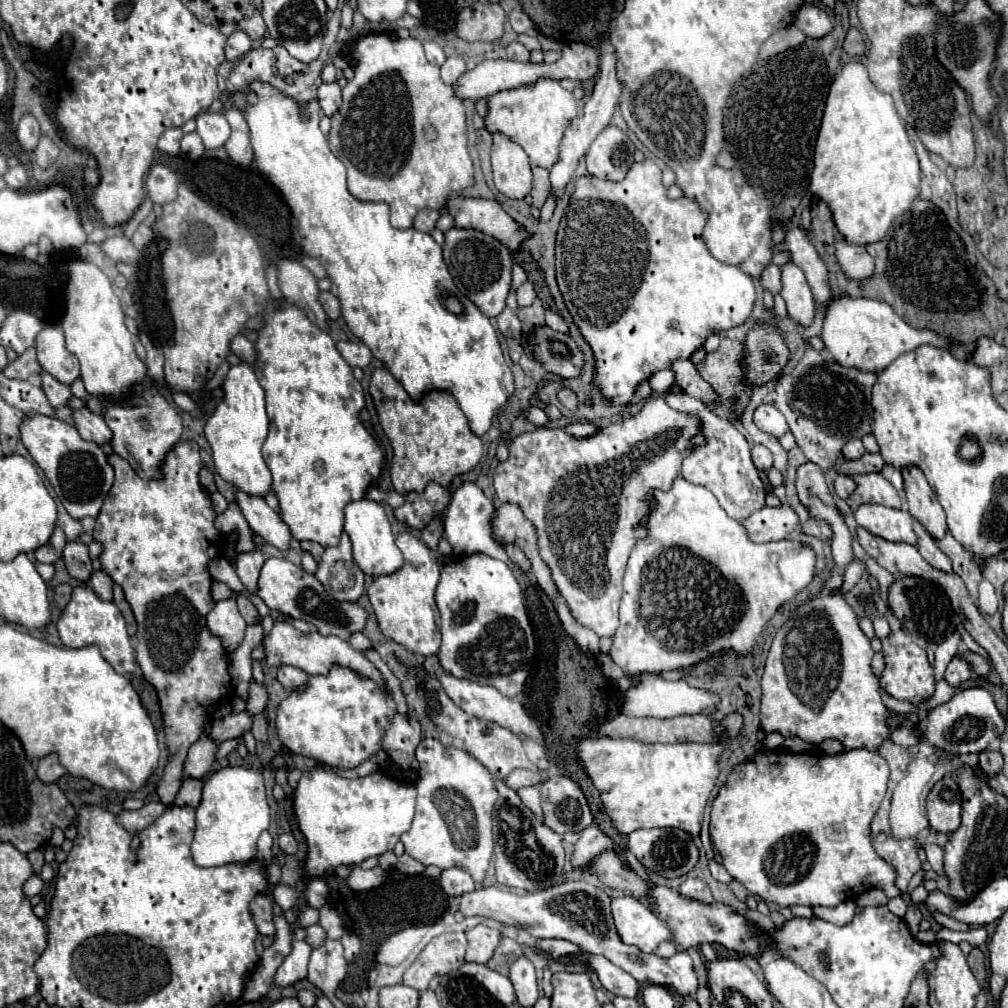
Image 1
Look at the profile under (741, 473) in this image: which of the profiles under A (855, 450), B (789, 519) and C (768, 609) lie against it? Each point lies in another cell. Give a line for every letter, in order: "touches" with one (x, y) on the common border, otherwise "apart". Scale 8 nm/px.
A: apart
B: touches (752, 512)
C: touches (713, 494)

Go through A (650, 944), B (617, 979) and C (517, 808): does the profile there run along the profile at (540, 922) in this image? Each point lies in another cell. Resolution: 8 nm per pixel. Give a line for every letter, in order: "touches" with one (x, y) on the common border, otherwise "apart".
A: touches (620, 936)
B: touches (616, 965)
C: touches (545, 887)

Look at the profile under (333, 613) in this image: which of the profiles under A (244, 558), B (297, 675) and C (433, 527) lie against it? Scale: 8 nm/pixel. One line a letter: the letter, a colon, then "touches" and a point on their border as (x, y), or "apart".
A: touches (257, 574)
B: apart
C: apart

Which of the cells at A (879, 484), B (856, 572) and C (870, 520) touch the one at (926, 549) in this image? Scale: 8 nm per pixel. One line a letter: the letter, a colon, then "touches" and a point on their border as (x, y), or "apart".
A: apart
B: apart
C: touches (915, 532)

